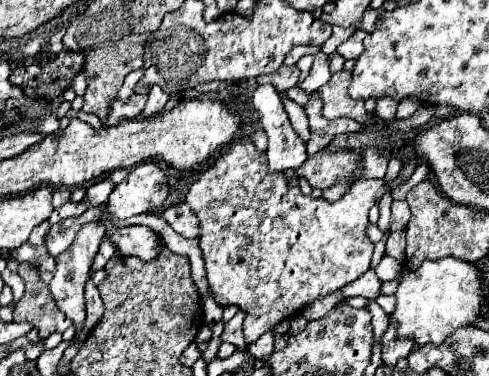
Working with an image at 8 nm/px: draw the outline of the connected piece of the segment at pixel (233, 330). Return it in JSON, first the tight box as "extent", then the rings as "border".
{"extent":[222,311,246,347],"border":[[[238,311],[234,315],[234,319],[230,319],[226,325],[224,325],[224,333],[222,333],[222,341],[228,341],[236,347],[246,347],[244,343],[244,335],[242,335],[242,321],[246,317],[246,311]]]}

